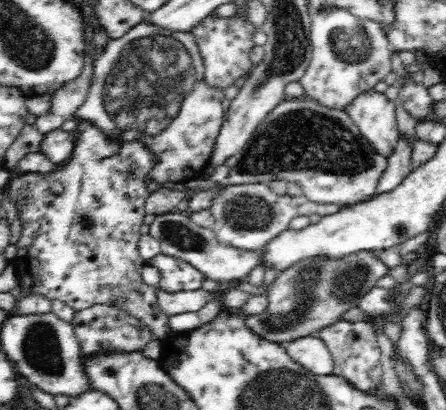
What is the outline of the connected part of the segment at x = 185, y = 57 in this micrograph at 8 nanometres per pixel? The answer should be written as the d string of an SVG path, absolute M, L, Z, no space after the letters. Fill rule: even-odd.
M145 23L134 25L124 37L108 41L106 51L93 65L94 82L82 107L73 119L94 122L114 141L121 143L140 138L157 152L158 165L154 165L150 179L155 187L166 182L185 183L202 178L216 146L216 137L222 131L224 93L210 89L204 77L203 61L191 33L168 31Z

